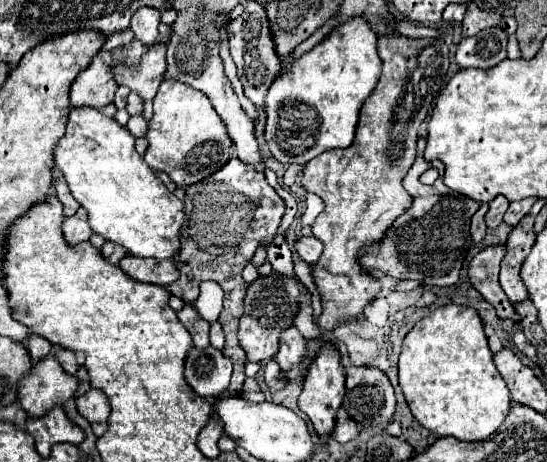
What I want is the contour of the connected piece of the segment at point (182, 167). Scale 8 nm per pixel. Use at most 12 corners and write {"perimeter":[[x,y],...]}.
{"perimeter":[[164,79],[144,161],[178,187],[216,173],[232,141],[210,99]]}

